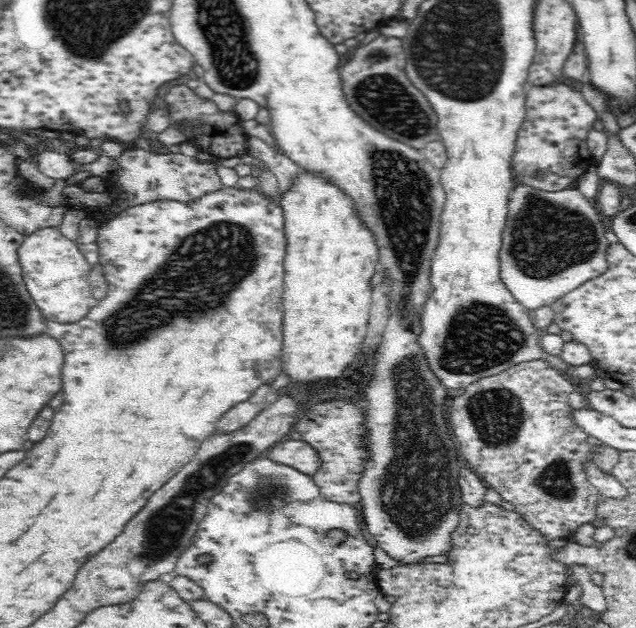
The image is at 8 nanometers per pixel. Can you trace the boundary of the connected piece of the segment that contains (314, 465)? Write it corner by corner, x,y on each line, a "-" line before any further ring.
302,439
276,442
268,448
266,456
270,460
295,468
311,477
318,472
322,464
317,450

